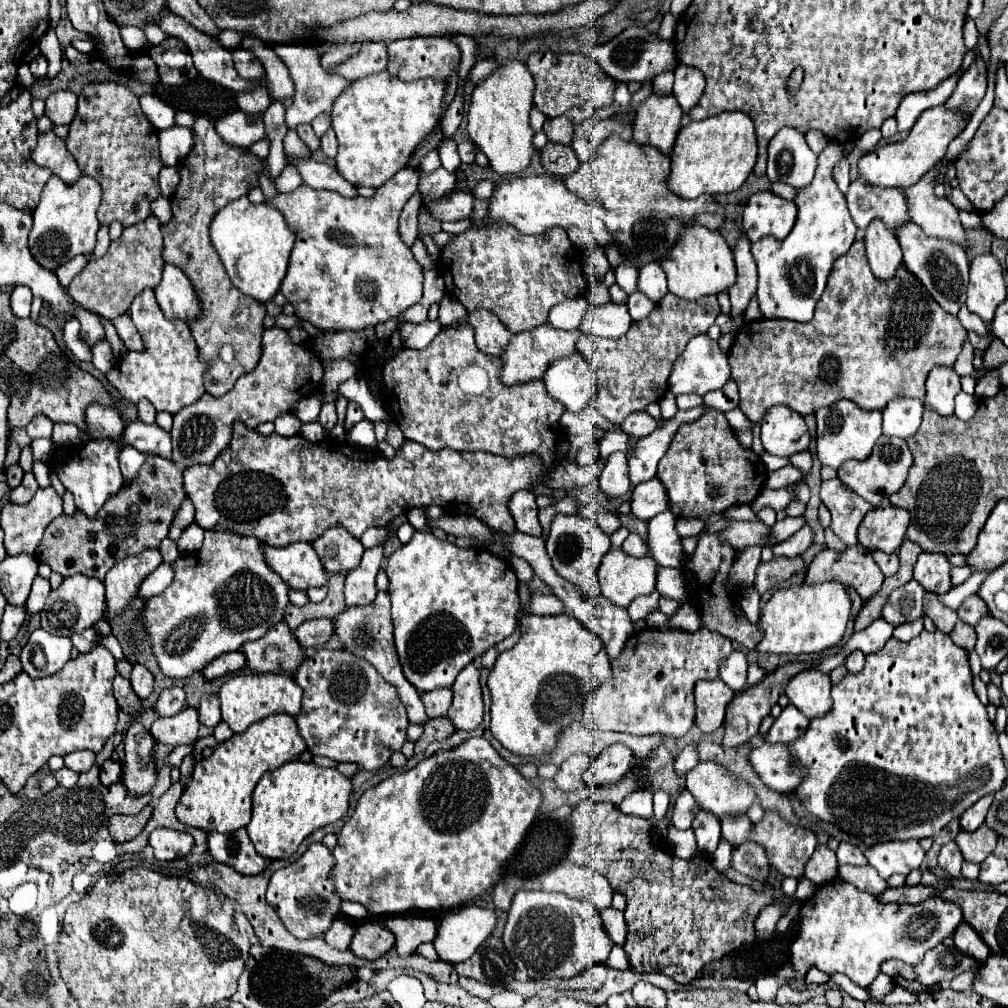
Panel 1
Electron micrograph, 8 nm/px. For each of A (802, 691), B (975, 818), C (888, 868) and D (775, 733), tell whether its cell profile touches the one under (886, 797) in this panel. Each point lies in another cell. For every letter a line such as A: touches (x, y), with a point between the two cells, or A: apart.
A: touches (830, 707)
B: touches (974, 803)
C: touches (894, 840)
D: touches (801, 734)

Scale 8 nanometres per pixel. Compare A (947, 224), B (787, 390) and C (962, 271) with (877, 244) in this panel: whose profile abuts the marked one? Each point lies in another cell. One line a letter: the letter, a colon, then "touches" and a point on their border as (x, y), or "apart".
A: apart
B: touches (870, 267)
C: touches (899, 246)

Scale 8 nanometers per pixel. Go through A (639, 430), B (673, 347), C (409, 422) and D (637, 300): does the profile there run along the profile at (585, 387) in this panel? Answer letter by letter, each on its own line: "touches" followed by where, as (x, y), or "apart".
A: apart
B: touches (593, 375)
C: touches (551, 396)
D: apart

